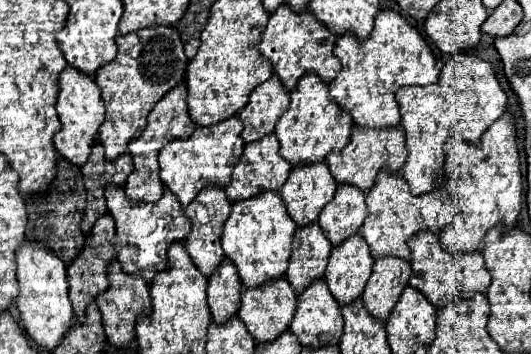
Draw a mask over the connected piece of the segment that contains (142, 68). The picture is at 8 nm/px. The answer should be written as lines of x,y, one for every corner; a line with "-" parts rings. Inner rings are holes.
148,26
138,32
130,32
126,36
118,36
118,56
100,66
94,74
94,80
102,92
102,100
106,106
106,120
98,130
98,138
106,148
106,160
114,160
126,152
126,144
140,134
146,116
152,106
174,86
178,86
184,78
188,58
184,56
180,34
174,26
-
140,44
142,54
132,58
132,48

